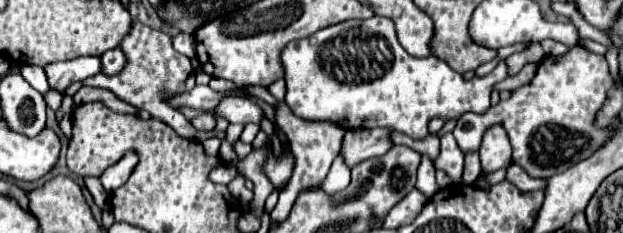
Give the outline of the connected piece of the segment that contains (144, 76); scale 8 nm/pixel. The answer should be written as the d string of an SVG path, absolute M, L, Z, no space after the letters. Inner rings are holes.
M133 23L129 33L123 37L121 41L123 53L127 55L127 65L121 73L113 75L113 77L87 77L83 81L83 85L91 85L91 87L101 87L101 89L109 89L113 91L119 99L131 103L133 107L137 107L139 111L147 111L153 119L167 123L169 127L173 127L173 131L179 137L185 139L195 139L195 141L205 141L209 137L225 137L225 133L215 133L215 131L197 131L179 111L167 107L165 97L169 93L183 93L183 91L191 91L195 87L195 73L191 67L189 57L177 53L171 47L171 37L163 31L155 31L143 23Z

